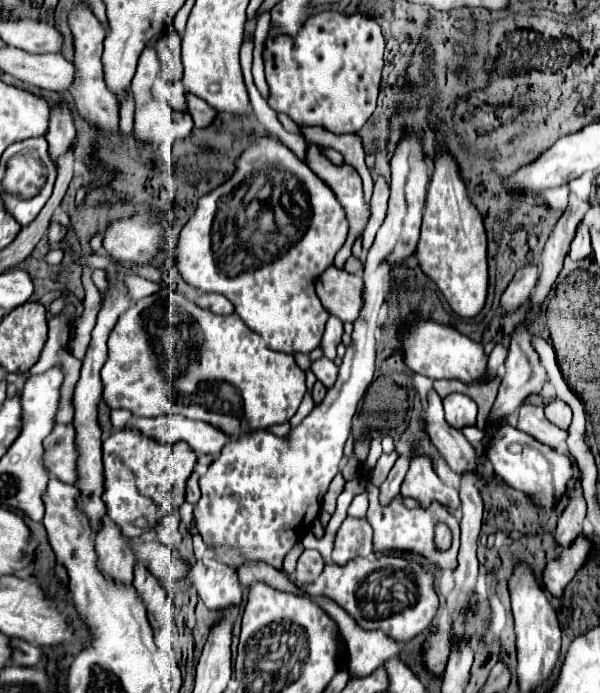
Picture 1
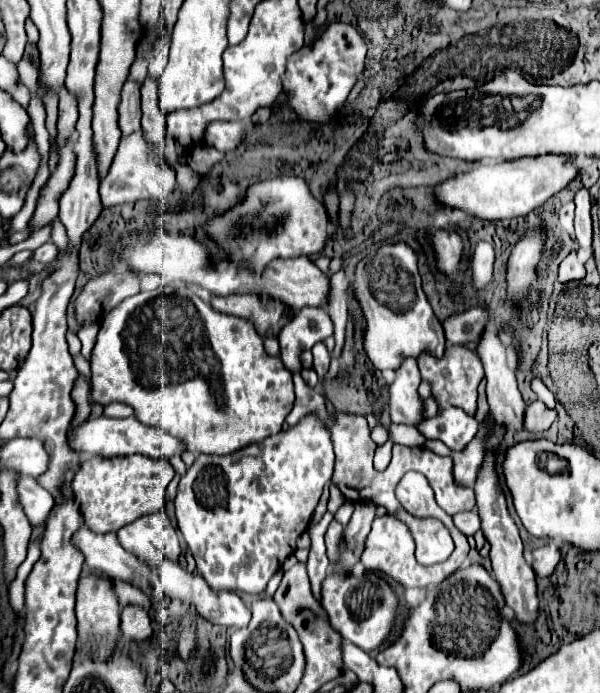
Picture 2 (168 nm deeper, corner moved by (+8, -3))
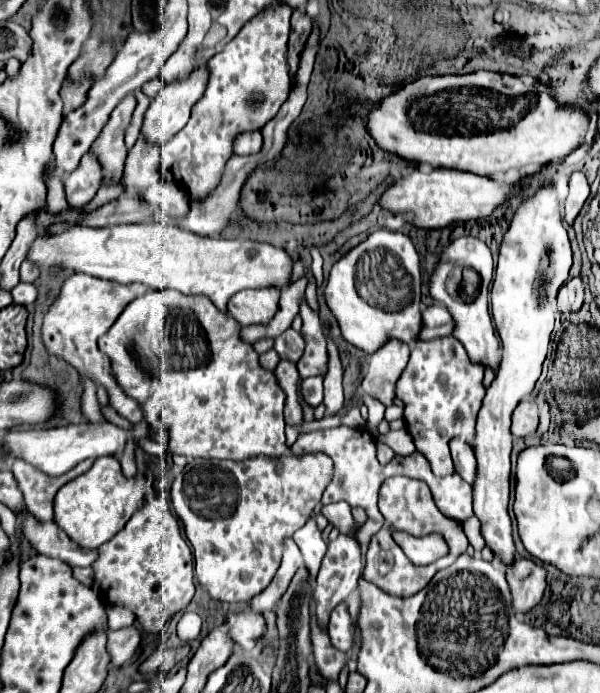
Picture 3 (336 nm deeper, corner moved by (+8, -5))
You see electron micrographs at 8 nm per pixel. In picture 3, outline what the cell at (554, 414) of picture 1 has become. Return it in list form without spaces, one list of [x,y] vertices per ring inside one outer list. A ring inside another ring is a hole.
[[[526,398],[512,412],[510,432],[516,440],[516,438],[524,438],[524,436],[534,434],[536,428],[538,428],[538,404],[532,398]]]

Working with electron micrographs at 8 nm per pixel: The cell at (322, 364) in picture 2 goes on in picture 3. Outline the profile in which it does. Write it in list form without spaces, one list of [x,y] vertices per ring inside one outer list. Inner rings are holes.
[[[308,378],[300,382],[300,396],[312,408],[316,408],[322,402],[322,382],[322,378]]]

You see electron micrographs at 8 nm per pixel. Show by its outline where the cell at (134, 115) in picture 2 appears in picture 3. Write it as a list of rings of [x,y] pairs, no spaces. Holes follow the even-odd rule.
[[[128,94],[110,114],[108,124],[102,128],[100,136],[94,140],[90,154],[100,162],[104,178],[110,178],[112,182],[118,182],[124,170],[126,160],[126,146],[124,146],[124,132],[130,124],[132,112],[136,108],[134,94]]]

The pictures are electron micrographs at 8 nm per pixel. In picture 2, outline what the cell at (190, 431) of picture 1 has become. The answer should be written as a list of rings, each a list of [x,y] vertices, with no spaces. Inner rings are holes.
[[[100,416],[96,420],[86,420],[86,424],[78,426],[78,430],[74,430],[72,436],[68,436],[68,446],[80,454],[100,454],[100,456],[110,456],[110,458],[126,456],[126,454],[144,454],[150,458],[168,460],[174,454],[186,452],[186,444],[182,438],[170,436],[166,430],[158,426],[146,426],[134,416],[122,418],[122,420],[106,418],[106,416]]]

